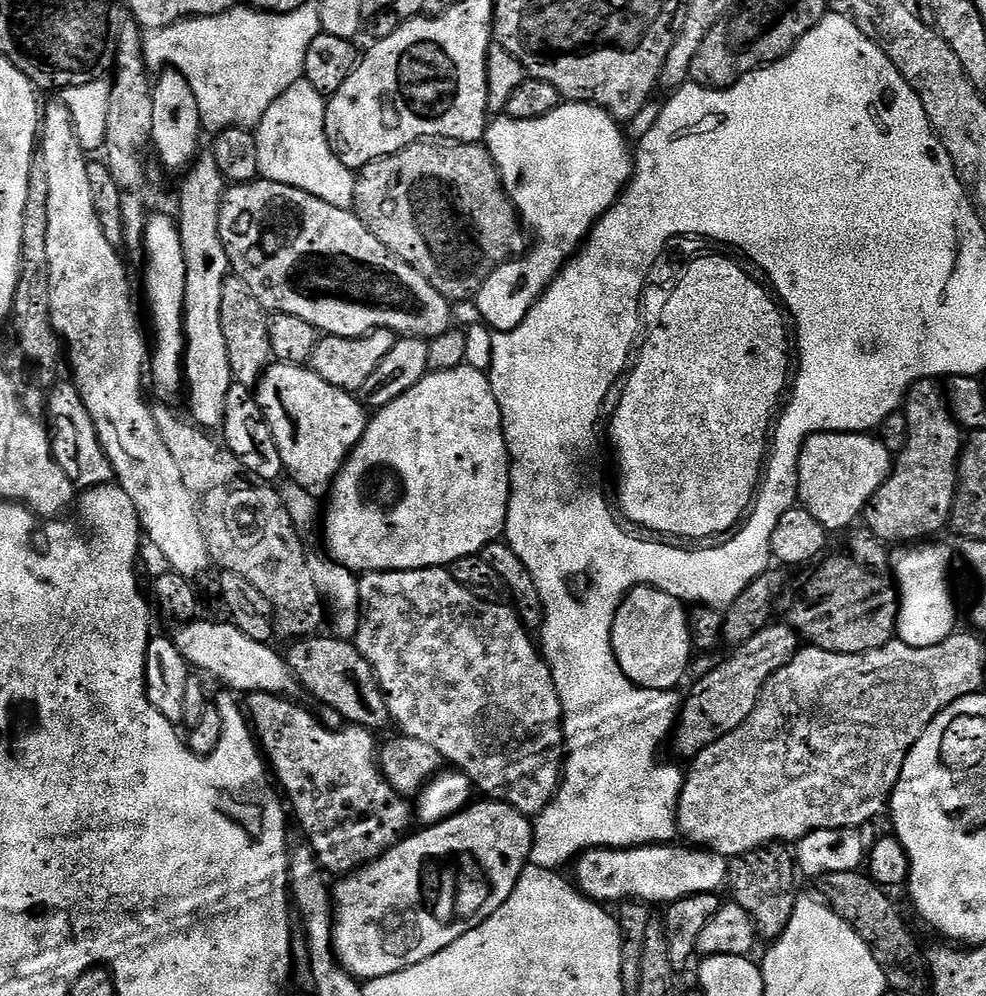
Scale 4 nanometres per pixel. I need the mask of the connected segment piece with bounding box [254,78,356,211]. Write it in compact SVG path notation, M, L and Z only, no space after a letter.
M301 78L274 100L255 128L258 166L263 179L294 186L304 193L322 198L330 206L351 211L356 174L343 166L330 150L325 130L326 98Z

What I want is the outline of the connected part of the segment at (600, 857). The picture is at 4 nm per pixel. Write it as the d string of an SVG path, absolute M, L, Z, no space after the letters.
M655 842L635 848L590 848L574 861L575 887L597 902L637 901L648 906L667 906L694 894L719 893L727 885L729 857L699 846L672 847L676 846Z

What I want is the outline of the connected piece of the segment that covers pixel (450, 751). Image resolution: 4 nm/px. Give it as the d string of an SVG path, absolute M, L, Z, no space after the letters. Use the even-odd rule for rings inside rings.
M419 568L418 570L394 570L393 572L365 572L359 577L360 581L360 606L363 619L357 630L354 643L357 650L370 662L374 674L380 683L380 689L388 703L392 715L391 723L397 724L399 731L410 738L418 738L428 745L434 746L438 754L453 769L459 770L472 781L477 789L484 791L485 797L501 800L503 804L514 806L523 816L535 818L541 810L556 797L562 779L562 761L566 756L566 741L562 735L564 711L558 698L558 690L554 686L552 671L547 659L542 655L541 649L532 645L528 632L524 629L522 621L516 617L512 608L507 608L507 603L491 604L466 590L452 576L451 571L444 568ZM520 724L532 724L529 728L520 729Z

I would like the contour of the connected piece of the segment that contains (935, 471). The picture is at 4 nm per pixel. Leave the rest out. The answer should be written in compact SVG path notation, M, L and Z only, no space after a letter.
M935 379L919 380L912 384L902 405L906 422L910 422L910 438L906 446L895 457L892 471L886 482L872 495L872 500L862 513L863 523L878 539L888 546L904 546L909 542L920 542L932 538L935 532L949 527L952 519L952 503L956 497L956 466L960 463L962 429L948 409L946 392Z

